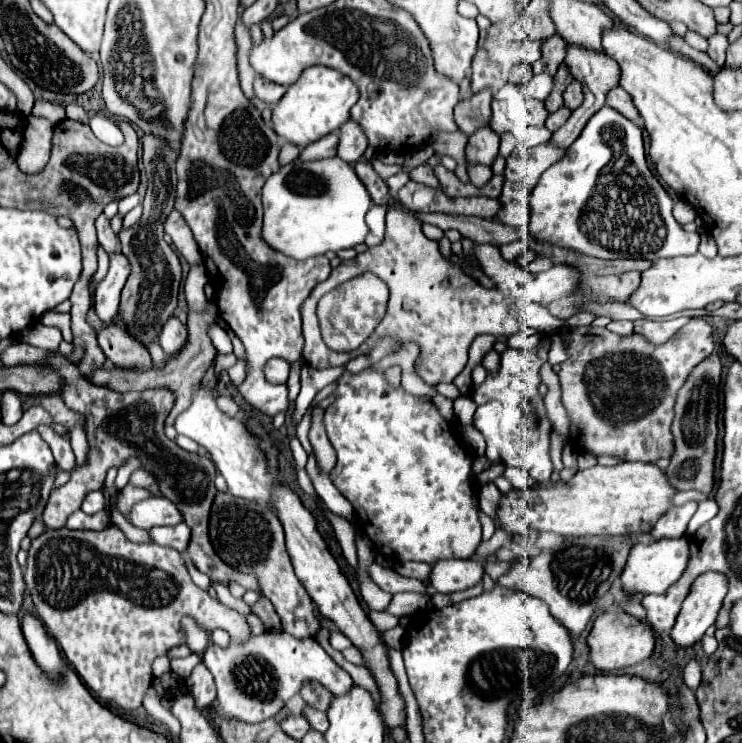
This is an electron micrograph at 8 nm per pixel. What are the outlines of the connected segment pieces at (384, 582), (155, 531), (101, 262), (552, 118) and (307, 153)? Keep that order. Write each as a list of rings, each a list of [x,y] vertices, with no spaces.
[[[372,564],[368,568],[372,580],[384,590],[384,592],[390,592],[390,594],[398,594],[398,592],[420,592],[420,594],[430,594],[430,588],[422,582],[422,580],[414,580],[414,578],[406,578],[406,576],[400,576],[398,572],[394,570],[388,570],[388,568],[382,568],[378,564]]]
[[[184,522],[178,526],[154,526],[150,528],[150,536],[152,536],[152,542],[174,548],[182,554],[186,552],[190,542],[190,528]]]
[[[98,244],[98,270],[94,274],[94,280],[92,280],[92,286],[96,288],[98,286],[98,280],[102,274],[106,274],[106,268],[108,268],[108,254],[104,252],[104,248]]]
[[[566,106],[558,108],[556,112],[552,112],[552,114],[548,116],[548,120],[546,120],[546,128],[548,128],[550,132],[554,132],[556,128],[560,128],[560,126],[570,118],[570,114],[572,114],[572,110],[568,110]]]
[[[332,132],[320,140],[316,140],[314,144],[306,146],[300,152],[302,160],[322,160],[322,158],[332,158],[336,156],[336,148],[338,148],[338,134]]]

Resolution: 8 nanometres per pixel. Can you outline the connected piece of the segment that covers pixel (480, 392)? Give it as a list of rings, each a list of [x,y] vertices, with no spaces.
[[[510,348],[504,354],[500,354],[500,370],[498,370],[498,374],[488,376],[486,382],[472,392],[472,400],[476,404],[486,404],[490,400],[498,400],[502,404],[510,404],[510,402],[512,404],[522,404],[524,398],[538,392],[540,366],[542,366],[542,360],[534,352],[524,352],[524,350]]]

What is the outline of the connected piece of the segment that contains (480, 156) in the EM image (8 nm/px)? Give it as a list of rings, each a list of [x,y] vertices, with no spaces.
[[[482,126],[478,128],[466,144],[466,160],[468,162],[478,162],[478,164],[492,164],[494,158],[498,156],[498,142],[500,136],[490,128]]]

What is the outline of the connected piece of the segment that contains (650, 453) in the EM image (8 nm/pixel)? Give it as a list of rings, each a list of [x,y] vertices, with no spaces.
[[[692,318],[684,328],[680,328],[680,332],[676,332],[676,336],[660,346],[650,344],[638,334],[624,338],[598,326],[564,326],[560,330],[560,338],[570,356],[560,364],[562,370],[558,372],[562,404],[570,418],[570,436],[574,436],[578,446],[590,452],[606,452],[630,462],[656,462],[660,458],[668,458],[674,450],[670,424],[674,418],[676,394],[692,370],[714,352],[712,326],[704,318]]]

